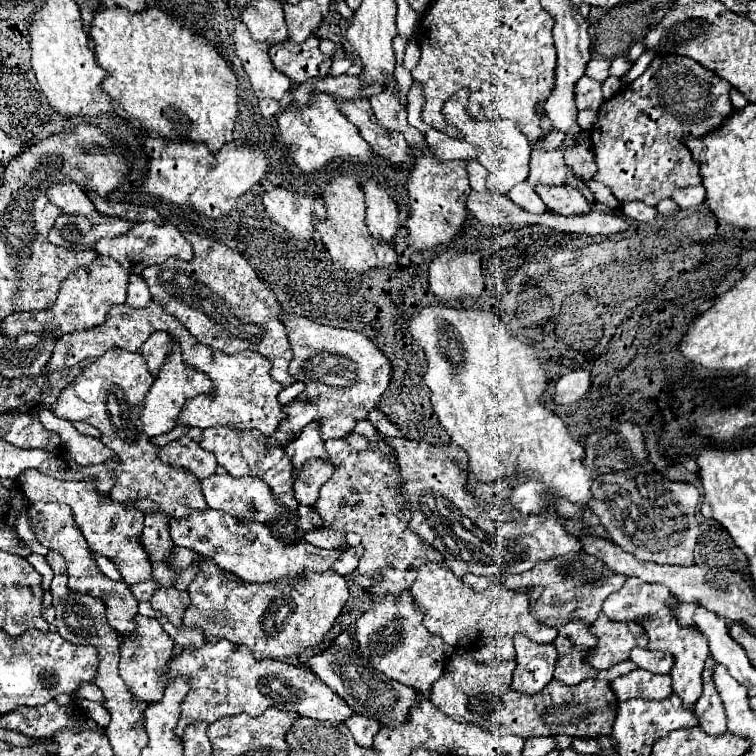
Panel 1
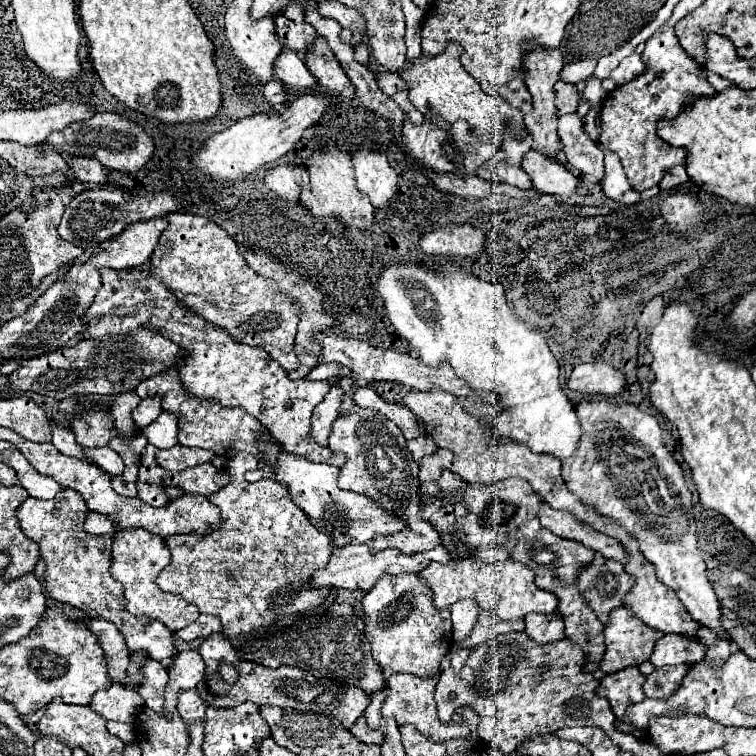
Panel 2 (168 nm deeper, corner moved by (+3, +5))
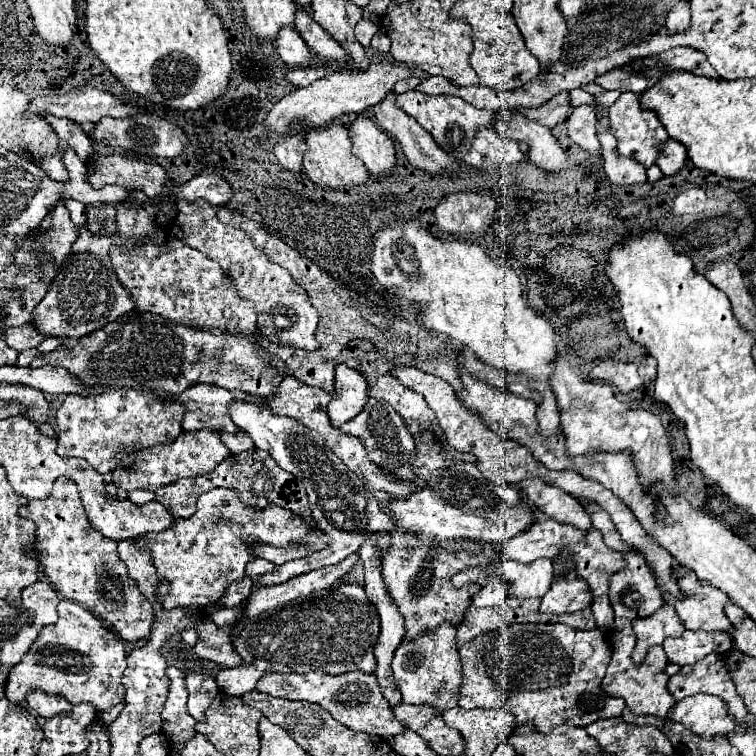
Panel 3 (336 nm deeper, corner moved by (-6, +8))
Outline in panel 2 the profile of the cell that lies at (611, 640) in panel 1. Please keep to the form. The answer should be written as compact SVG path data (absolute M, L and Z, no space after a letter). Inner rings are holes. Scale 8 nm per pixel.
M616 608L604 628L606 652L602 658L602 672L614 674L628 666L640 666L652 654L654 642L662 638L658 630L646 626L626 608Z

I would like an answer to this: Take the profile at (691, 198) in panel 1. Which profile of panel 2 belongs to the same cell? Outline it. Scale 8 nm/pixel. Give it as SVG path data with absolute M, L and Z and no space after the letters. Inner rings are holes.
M680 164L680 166L672 166L672 170L666 170L664 172L664 178L660 180L660 190L672 190L672 188L676 188L676 186L682 186L682 184L686 184L690 178L688 178L688 174L686 174L686 170L684 170L684 166Z

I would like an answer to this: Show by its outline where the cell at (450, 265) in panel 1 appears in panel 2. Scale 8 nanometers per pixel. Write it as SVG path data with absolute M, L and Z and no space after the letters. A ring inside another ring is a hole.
M456 224L448 228L438 228L420 238L420 246L430 256L446 256L446 258L476 258L482 250L484 234L480 228L470 224Z

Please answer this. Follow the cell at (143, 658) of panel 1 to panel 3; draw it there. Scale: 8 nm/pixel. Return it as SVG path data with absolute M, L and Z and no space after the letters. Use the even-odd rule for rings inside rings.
M167 667L167 677L171 679L169 695L161 713L163 733L171 743L171 753L179 751L187 739L195 735L195 719L187 713L187 691L185 691L185 673L177 667Z

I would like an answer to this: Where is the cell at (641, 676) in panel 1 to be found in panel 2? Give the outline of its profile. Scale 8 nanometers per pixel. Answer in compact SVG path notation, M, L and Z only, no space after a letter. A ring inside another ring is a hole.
M688 664L656 668L644 682L644 694L648 698L668 698L668 694L674 694L680 688L680 680L688 670Z

